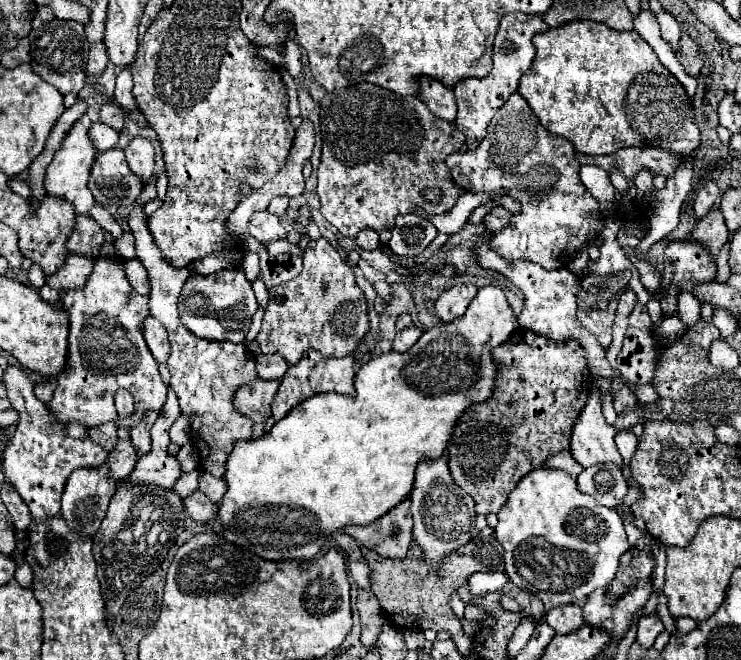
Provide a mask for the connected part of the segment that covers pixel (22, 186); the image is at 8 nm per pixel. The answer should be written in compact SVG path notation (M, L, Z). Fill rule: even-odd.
M17 176L9 180L9 188L11 188L11 192L19 194L21 198L29 198L29 194L31 194L31 188L29 188L27 180L19 180Z

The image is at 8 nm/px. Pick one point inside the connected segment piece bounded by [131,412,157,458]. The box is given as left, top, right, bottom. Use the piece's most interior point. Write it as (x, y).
(140, 434)

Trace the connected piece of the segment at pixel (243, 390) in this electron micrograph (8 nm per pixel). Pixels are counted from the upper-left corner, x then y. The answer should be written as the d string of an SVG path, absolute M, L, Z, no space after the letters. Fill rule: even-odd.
M257 378L251 384L243 384L235 390L233 406L253 422L265 422L271 416L271 400L279 388L279 380Z

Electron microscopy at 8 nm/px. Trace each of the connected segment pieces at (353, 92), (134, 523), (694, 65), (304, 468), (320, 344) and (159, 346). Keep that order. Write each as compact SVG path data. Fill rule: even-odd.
M357 84L329 92L321 102L321 130L323 152L317 168L317 194L323 218L335 226L341 236L353 238L363 228L375 232L385 228L391 230L399 214L411 214L415 208L421 208L429 216L445 214L465 192L455 184L445 164L447 156L465 144L465 136L455 128L455 124L437 118L417 96L401 98L375 84ZM429 186L443 190L443 200L437 206L421 198L421 190Z
M119 484L115 492L117 500L111 500L107 518L103 520L99 532L93 538L93 556L97 560L97 578L101 582L101 594L105 598L107 614L117 614L127 598L127 594L141 584L151 572L159 568L159 564L165 560L169 548L175 544L177 536L183 532L185 512L183 512L183 500L175 490L165 490L153 484ZM143 496L157 496L161 500L145 500Z
M683 34L683 36L681 36L681 42L679 42L679 44L681 44L681 50L677 52L679 62L689 70L689 74L691 74L691 76L697 76L697 74L699 74L699 70L701 70L701 66L703 66L697 44L695 44L687 34Z
M491 284L483 286L483 288L479 288L477 296L471 300L465 316L461 316L461 318L457 318L455 322L449 322L449 324L437 324L431 330L423 332L423 336L415 342L415 346L409 348L405 354L399 354L399 352L391 350L387 354L373 356L367 364L363 364L357 370L357 376L355 376L355 388L357 388L355 396L317 394L317 396L301 402L299 406L295 406L295 410L291 410L283 420L279 420L273 426L271 434L265 434L257 440L235 444L235 448L233 448L229 460L227 460L227 472L225 472L225 480L229 484L229 490L219 502L219 516L213 522L213 532L221 534L225 540L229 540L229 542L233 542L233 544L265 558L265 560L287 560L287 558L291 558L291 560L311 560L311 556L315 556L321 550L325 538L331 536L335 530L345 528L349 524L367 526L367 524L375 522L377 518L381 518L383 514L387 514L395 504L399 504L401 500L405 500L411 494L417 464L421 460L433 460L433 458L443 456L443 452L449 446L453 428L455 428L457 420L465 414L465 410L475 406L475 404L481 404L483 400L489 400L489 396L495 388L497 370L501 366L499 360L495 360L491 356L491 352L493 352L495 346L503 344L517 328L519 328L517 316L513 314L511 306L507 304L507 298L505 298L503 290L499 286L491 286ZM329 396L335 400L333 404L329 402Z
M319 238L309 240L305 248L303 272L269 290L269 306L257 342L263 354L279 352L289 364L297 364L305 350L317 350L333 358L353 354L367 330L367 302L361 288L355 284L353 270L325 238Z
M149 316L145 320L145 340L147 346L151 350L151 354L155 356L157 362L167 362L167 356L171 354L171 344L167 338L167 330L163 328L163 324L159 324L159 320L155 320L153 316Z

